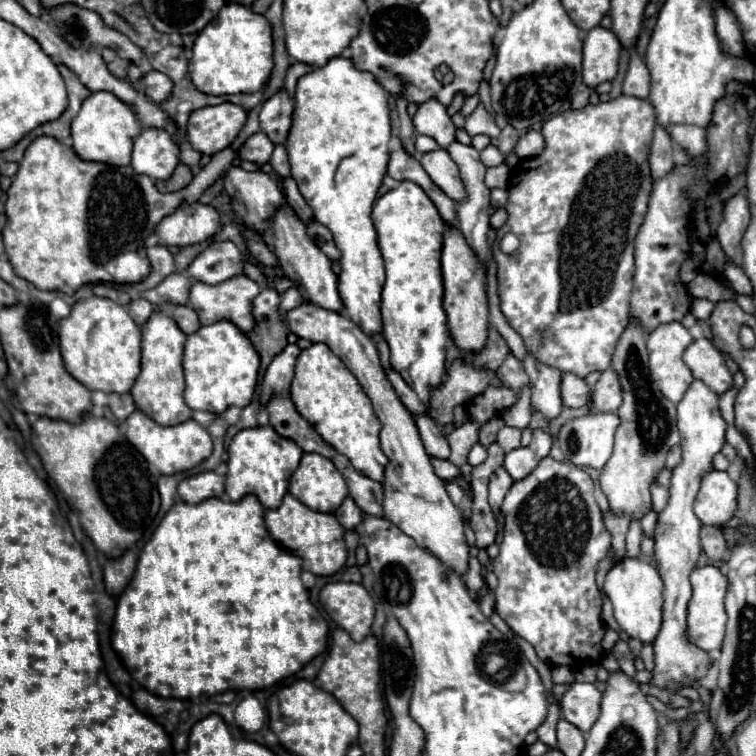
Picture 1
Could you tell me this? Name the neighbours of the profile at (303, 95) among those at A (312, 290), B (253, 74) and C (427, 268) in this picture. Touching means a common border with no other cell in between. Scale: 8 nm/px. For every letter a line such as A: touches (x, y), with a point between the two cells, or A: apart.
A: touches (340, 294)
B: apart
C: touches (382, 261)

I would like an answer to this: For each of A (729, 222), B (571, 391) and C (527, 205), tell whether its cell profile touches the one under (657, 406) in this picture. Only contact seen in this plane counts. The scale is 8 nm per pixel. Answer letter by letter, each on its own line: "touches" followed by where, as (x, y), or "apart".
A: apart
B: apart
C: touches (617, 343)

